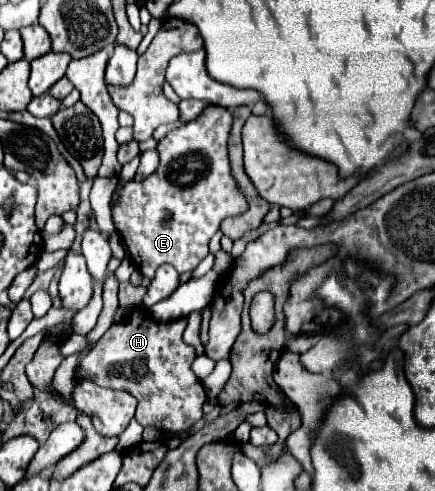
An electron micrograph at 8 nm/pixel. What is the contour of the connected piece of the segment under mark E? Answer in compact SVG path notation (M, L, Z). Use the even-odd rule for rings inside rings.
M207 106L193 122L171 130L165 138L157 142L159 166L157 170L137 182L131 180L123 186L119 194L119 204L113 208L115 228L125 244L125 250L135 264L135 268L145 276L153 278L161 264L171 264L179 274L191 272L209 254L209 240L219 230L219 224L227 216L237 216L247 210L247 202L237 190L237 184L229 170L227 158L227 138L231 130L231 112L221 106Z

